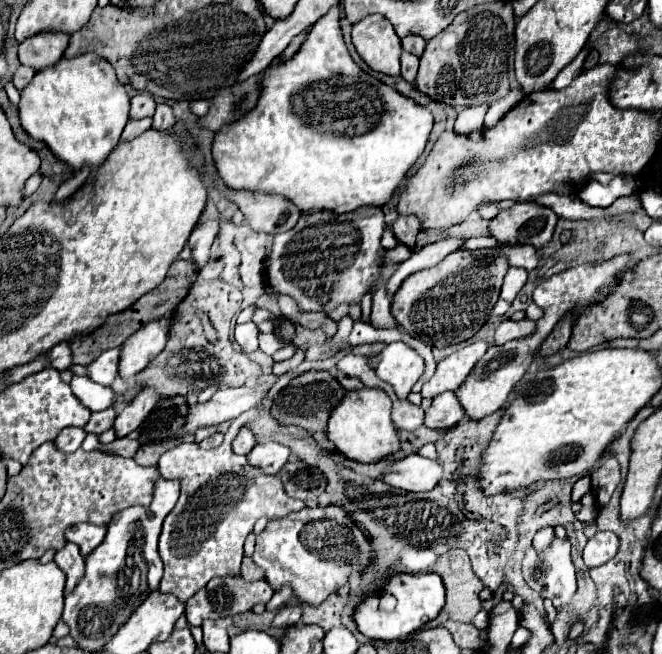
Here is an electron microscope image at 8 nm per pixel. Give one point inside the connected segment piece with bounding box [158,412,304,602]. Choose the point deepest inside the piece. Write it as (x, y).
(222, 497)

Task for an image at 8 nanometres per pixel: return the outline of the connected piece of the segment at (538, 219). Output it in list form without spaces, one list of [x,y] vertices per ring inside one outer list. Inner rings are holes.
[[[524,202],[502,210],[494,220],[490,220],[490,232],[494,238],[506,244],[532,244],[536,250],[540,250],[550,242],[556,222],[558,216],[552,208]]]

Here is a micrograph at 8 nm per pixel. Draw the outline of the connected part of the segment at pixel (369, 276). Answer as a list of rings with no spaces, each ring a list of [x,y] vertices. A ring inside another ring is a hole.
[[[364,206],[346,214],[306,212],[292,230],[274,236],[268,260],[270,284],[292,296],[304,312],[330,312],[342,302],[360,302],[370,286],[378,282],[382,270],[382,232],[384,214],[378,206]]]

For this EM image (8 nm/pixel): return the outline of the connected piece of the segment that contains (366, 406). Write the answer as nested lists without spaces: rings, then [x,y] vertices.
[[[364,386],[362,390],[346,392],[338,408],[332,410],[326,428],[326,436],[334,444],[334,450],[344,458],[356,462],[378,462],[380,458],[398,452],[398,436],[396,426],[390,418],[390,408],[392,402],[380,388]]]

